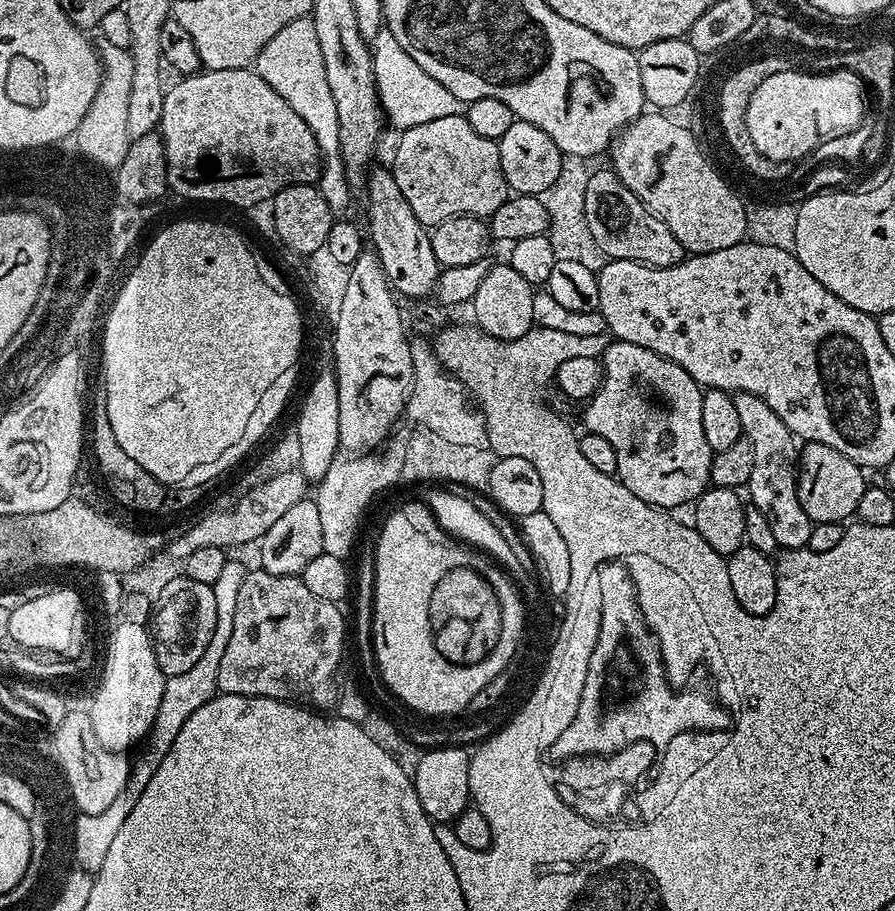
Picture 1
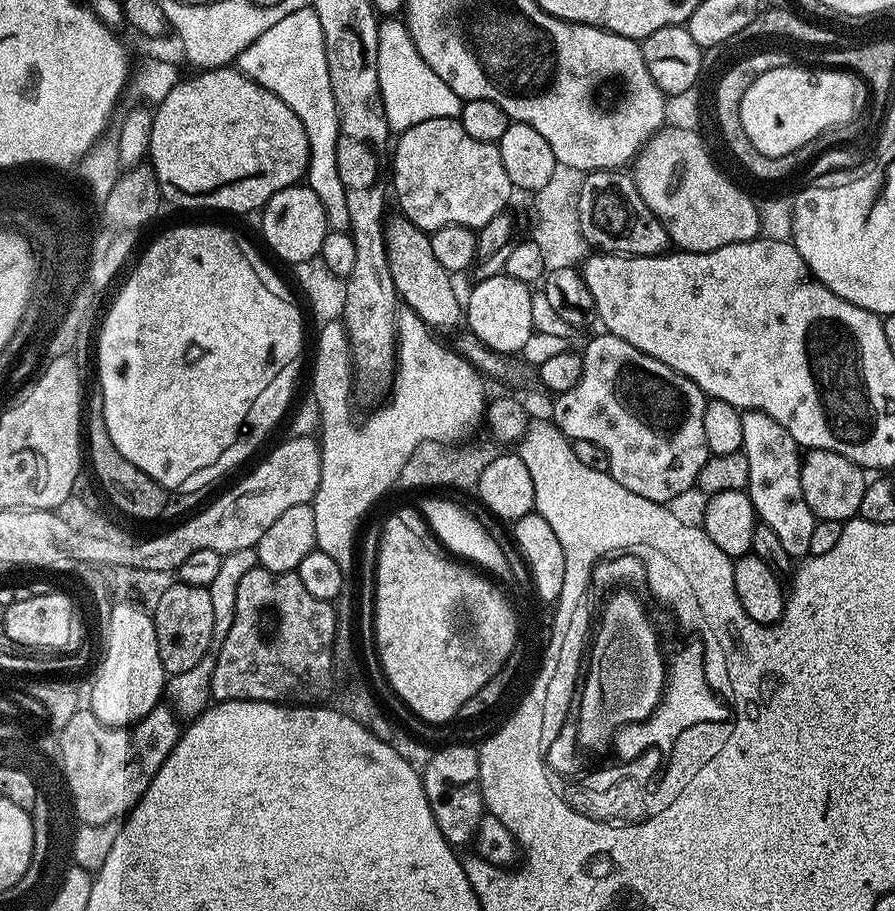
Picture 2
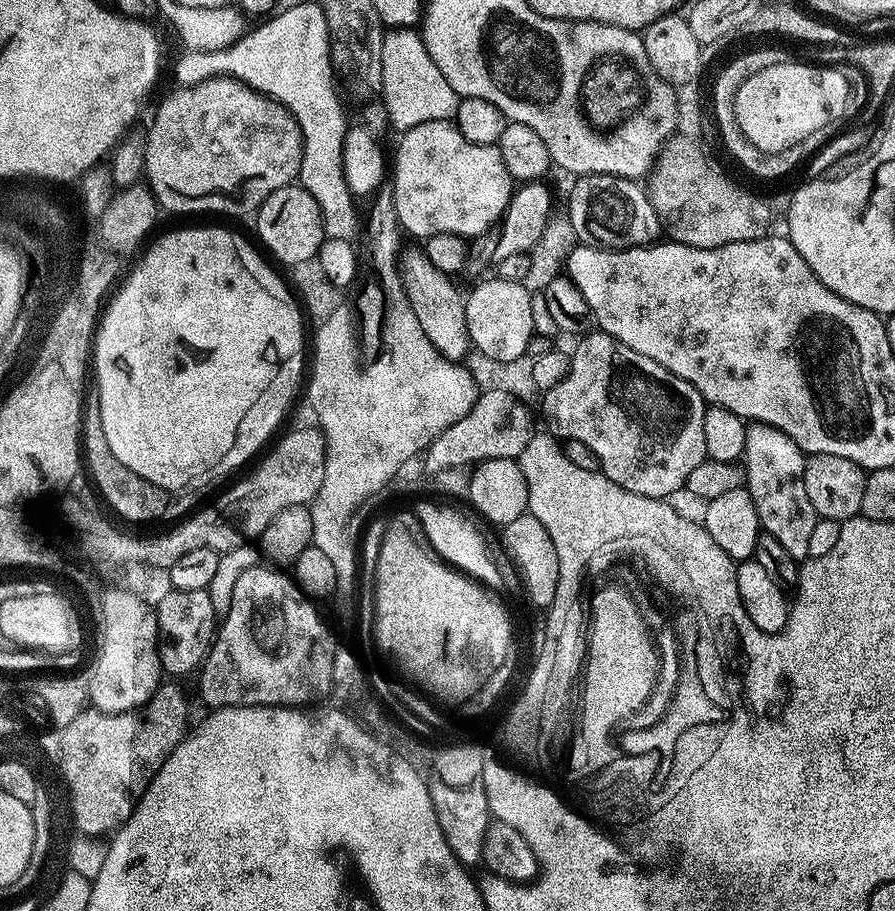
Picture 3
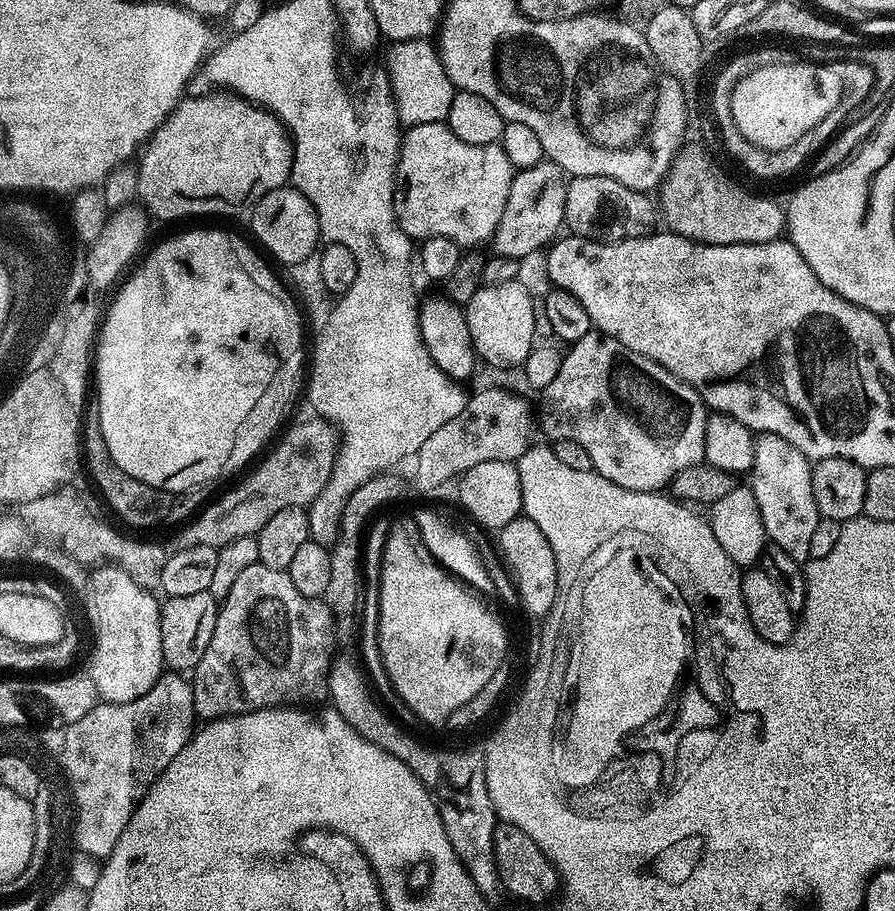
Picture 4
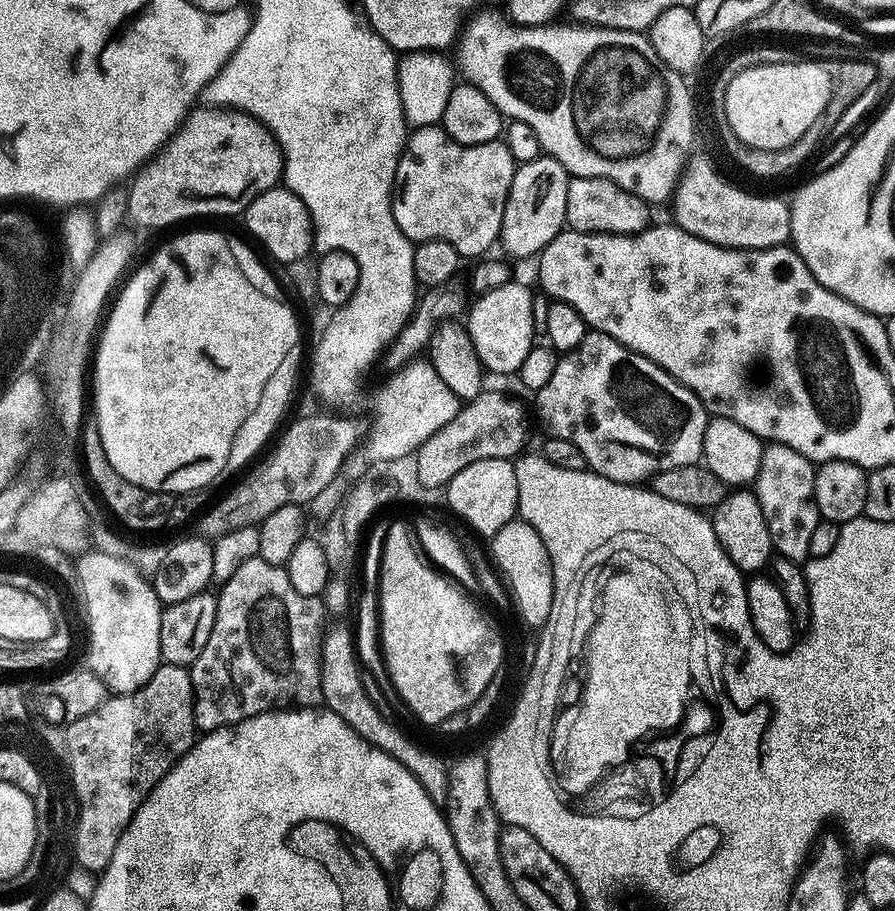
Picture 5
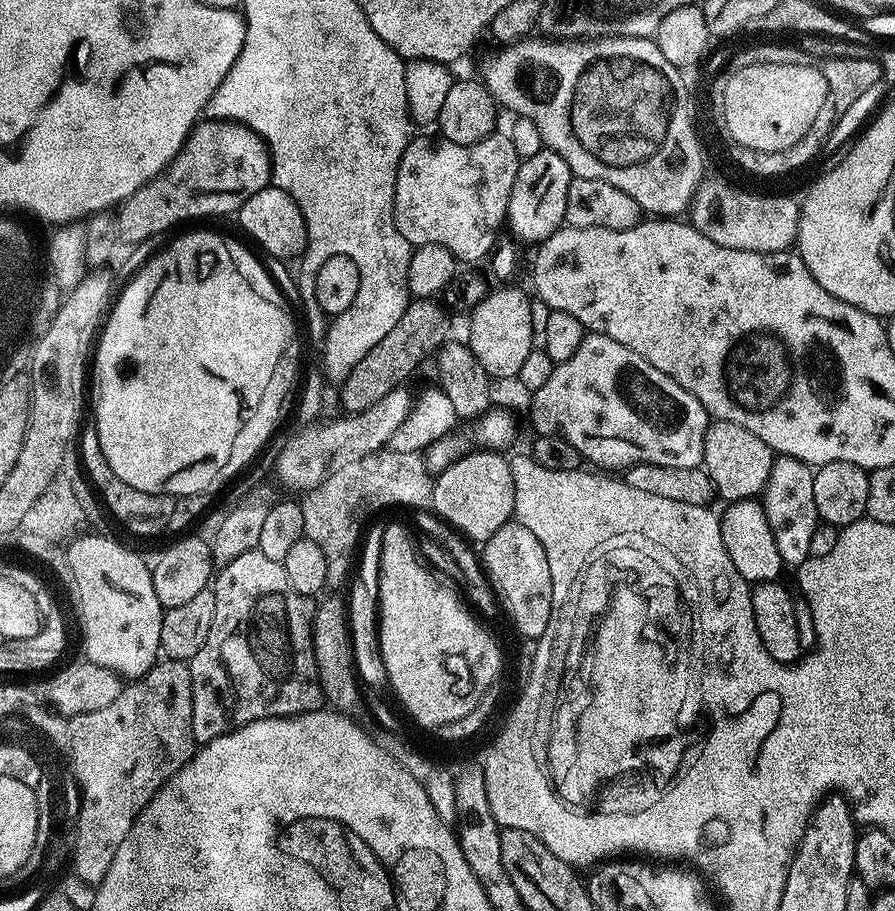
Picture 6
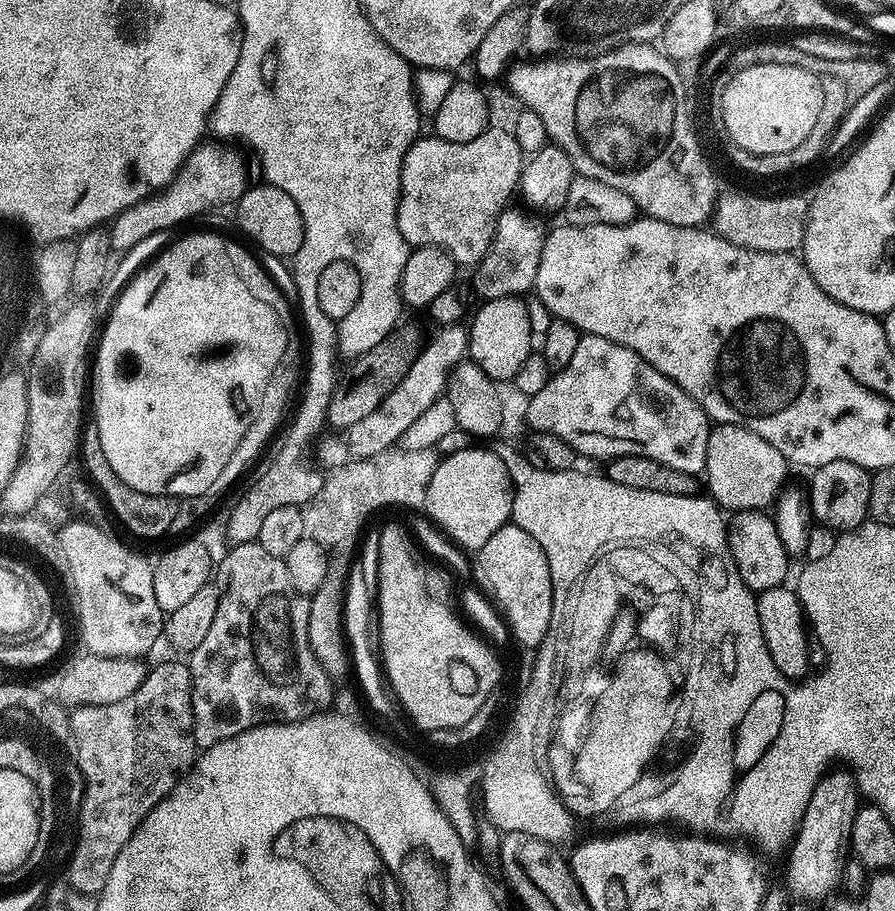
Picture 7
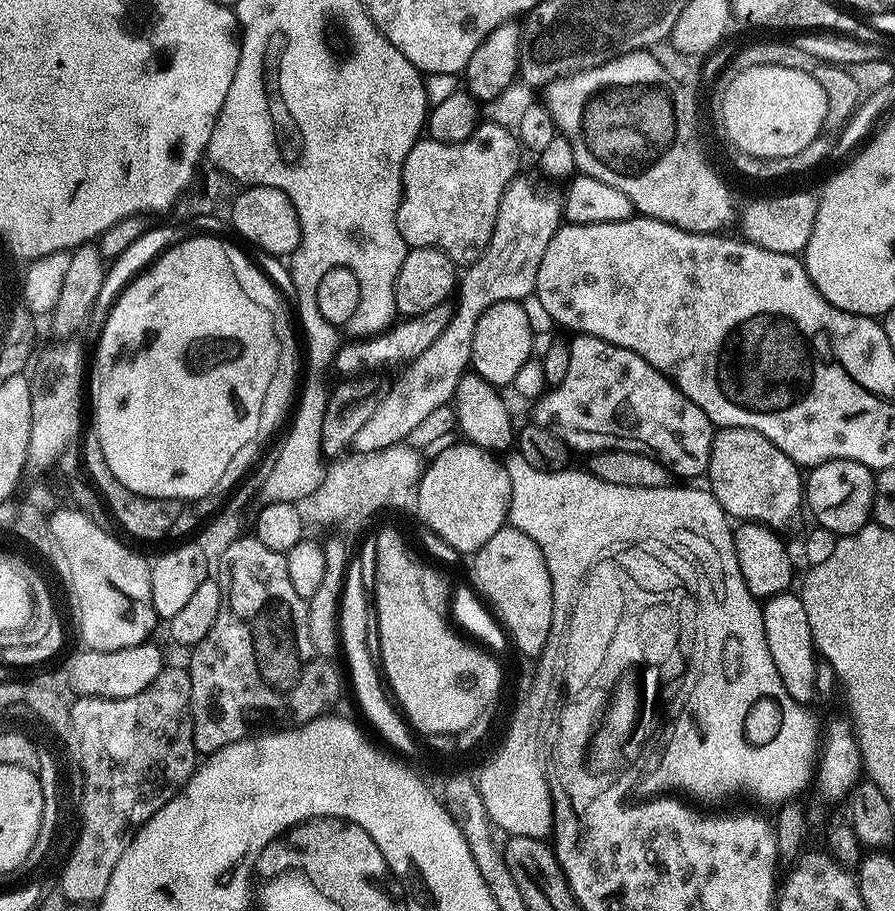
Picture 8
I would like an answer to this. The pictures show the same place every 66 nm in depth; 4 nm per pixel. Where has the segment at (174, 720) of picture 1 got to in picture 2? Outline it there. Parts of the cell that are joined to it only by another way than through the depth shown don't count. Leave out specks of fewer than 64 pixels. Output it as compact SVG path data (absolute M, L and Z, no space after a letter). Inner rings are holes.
M247 548L244 551L227 553L224 556L221 569L218 570L217 577L207 587L210 594L210 602L213 603L214 613L214 631L210 638L210 646L206 654L202 656L201 661L193 669L171 676L165 681L164 696L167 705L179 721L190 722L196 719L211 703L212 691L210 690L210 681L213 678L215 663L218 660L218 652L221 650L222 643L226 640L227 634L230 632L230 626L233 625L234 606L237 605L238 584L242 580L243 575L248 573L250 569L257 567L257 564L255 549Z

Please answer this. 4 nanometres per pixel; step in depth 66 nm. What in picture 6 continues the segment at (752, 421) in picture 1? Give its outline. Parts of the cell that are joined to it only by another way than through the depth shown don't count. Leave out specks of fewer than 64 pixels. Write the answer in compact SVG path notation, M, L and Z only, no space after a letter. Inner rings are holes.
M777 455L772 461L768 480L764 483L762 503L766 510L766 522L770 522L770 534L778 542L778 554L785 566L802 566L810 556L810 537L821 523L814 506L814 472L793 456Z

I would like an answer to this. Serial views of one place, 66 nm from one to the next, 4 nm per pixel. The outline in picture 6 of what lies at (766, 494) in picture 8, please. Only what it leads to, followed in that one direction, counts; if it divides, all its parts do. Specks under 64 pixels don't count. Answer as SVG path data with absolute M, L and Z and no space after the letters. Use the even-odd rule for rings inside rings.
M713 419L709 423L704 439L704 463L702 467L705 472L710 474L716 487L716 495L721 501L723 499L724 502L751 500L759 497L763 493L764 483L768 480L773 459L772 449L766 446L766 442L762 442L762 438L758 438L758 434L750 434L750 430L746 430L746 426L738 426L738 422L718 419Z

